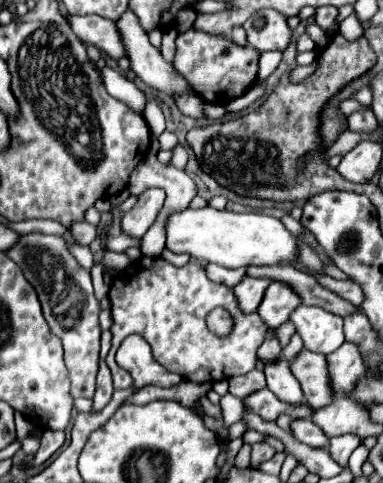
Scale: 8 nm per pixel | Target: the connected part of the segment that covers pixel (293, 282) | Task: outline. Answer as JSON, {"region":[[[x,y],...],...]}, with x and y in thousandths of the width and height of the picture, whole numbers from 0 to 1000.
{"region":[[[642,553],[648,573],[674,578],[705,578],[705,582],[736,582],[789,619],[794,631],[825,631],[841,636],[872,652],[909,652],[930,644],[924,631],[914,631],[903,619],[883,615],[877,607],[841,594],[820,569],[783,561],[783,557],[721,557],[721,553]]]}

